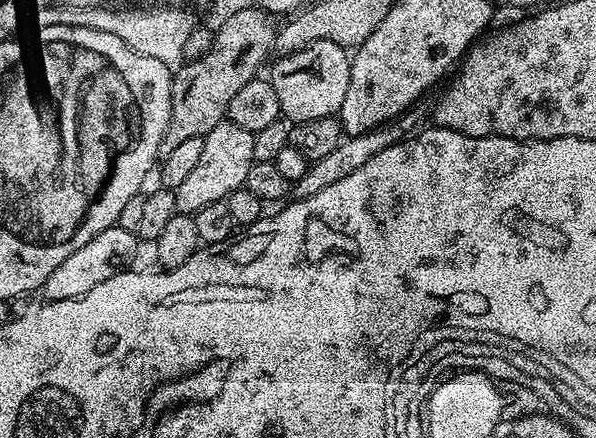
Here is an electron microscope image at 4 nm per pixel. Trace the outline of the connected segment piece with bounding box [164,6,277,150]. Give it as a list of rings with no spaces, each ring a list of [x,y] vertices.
[[[251,6],[221,21],[214,44],[200,59],[187,61],[173,75],[171,120],[164,135],[165,147],[172,150],[188,138],[205,137],[227,117],[234,95],[257,77],[260,66],[273,53],[276,26],[267,13]]]

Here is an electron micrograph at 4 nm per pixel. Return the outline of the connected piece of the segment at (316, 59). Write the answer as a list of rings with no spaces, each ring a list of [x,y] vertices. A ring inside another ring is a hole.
[[[314,42],[289,56],[280,56],[273,66],[270,79],[274,94],[278,94],[278,106],[283,119],[297,124],[310,122],[310,118],[336,116],[346,98],[346,86],[350,86],[349,49],[334,42]]]

